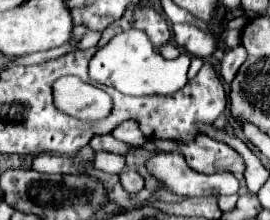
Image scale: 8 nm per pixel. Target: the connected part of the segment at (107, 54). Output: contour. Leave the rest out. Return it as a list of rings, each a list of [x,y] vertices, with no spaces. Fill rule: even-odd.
[[[127,30],[117,34],[107,46],[97,50],[97,54],[89,62],[89,76],[99,84],[113,86],[115,90],[129,96],[173,94],[187,82],[189,64],[191,64],[189,54],[183,52],[175,60],[165,60],[153,50],[147,34],[143,34],[141,30]]]

